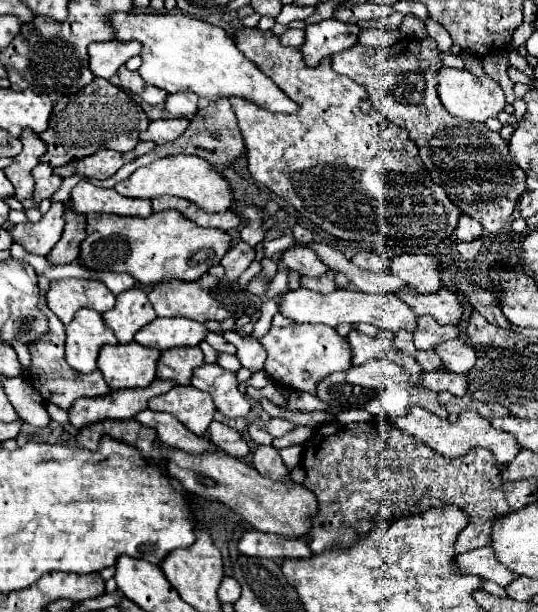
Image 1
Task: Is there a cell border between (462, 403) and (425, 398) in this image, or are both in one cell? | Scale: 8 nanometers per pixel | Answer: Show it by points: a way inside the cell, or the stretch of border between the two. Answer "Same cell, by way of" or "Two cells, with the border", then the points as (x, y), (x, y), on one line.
Two cells, with the border (438, 394), (439, 401), (446, 407), (446, 410), (449, 412), (449, 419)

